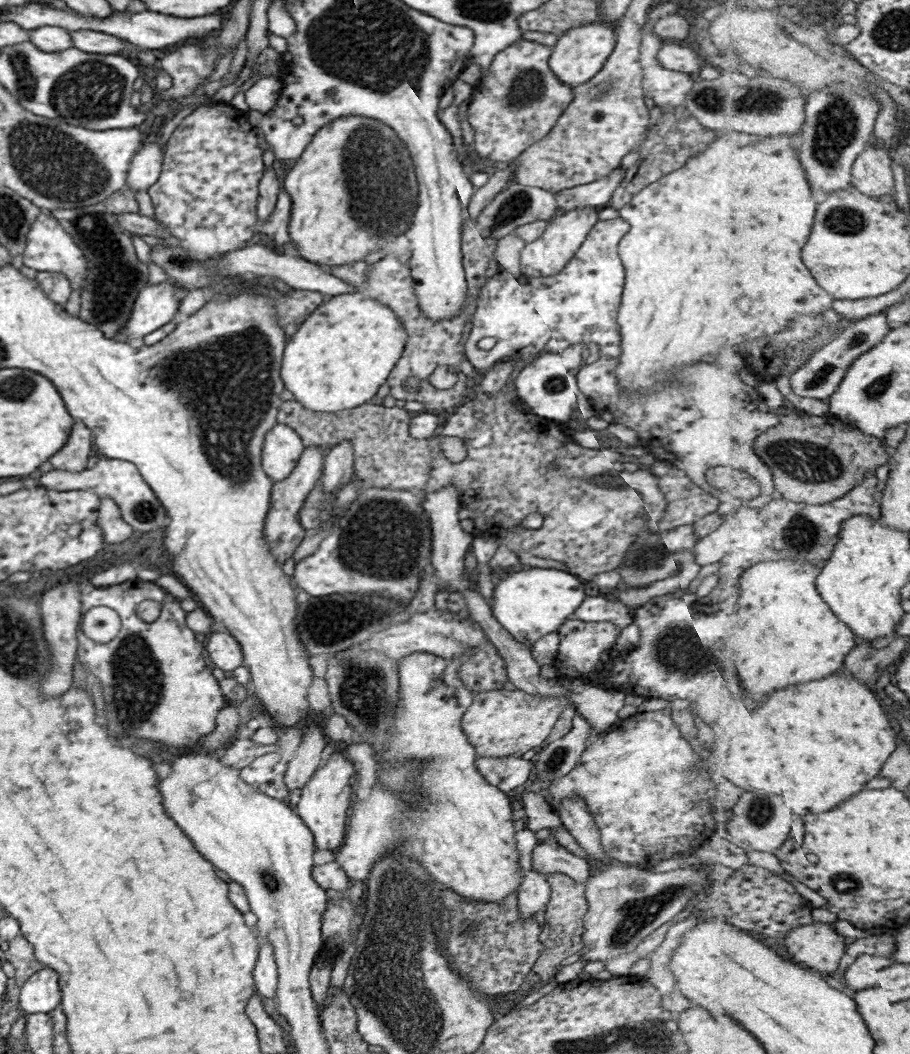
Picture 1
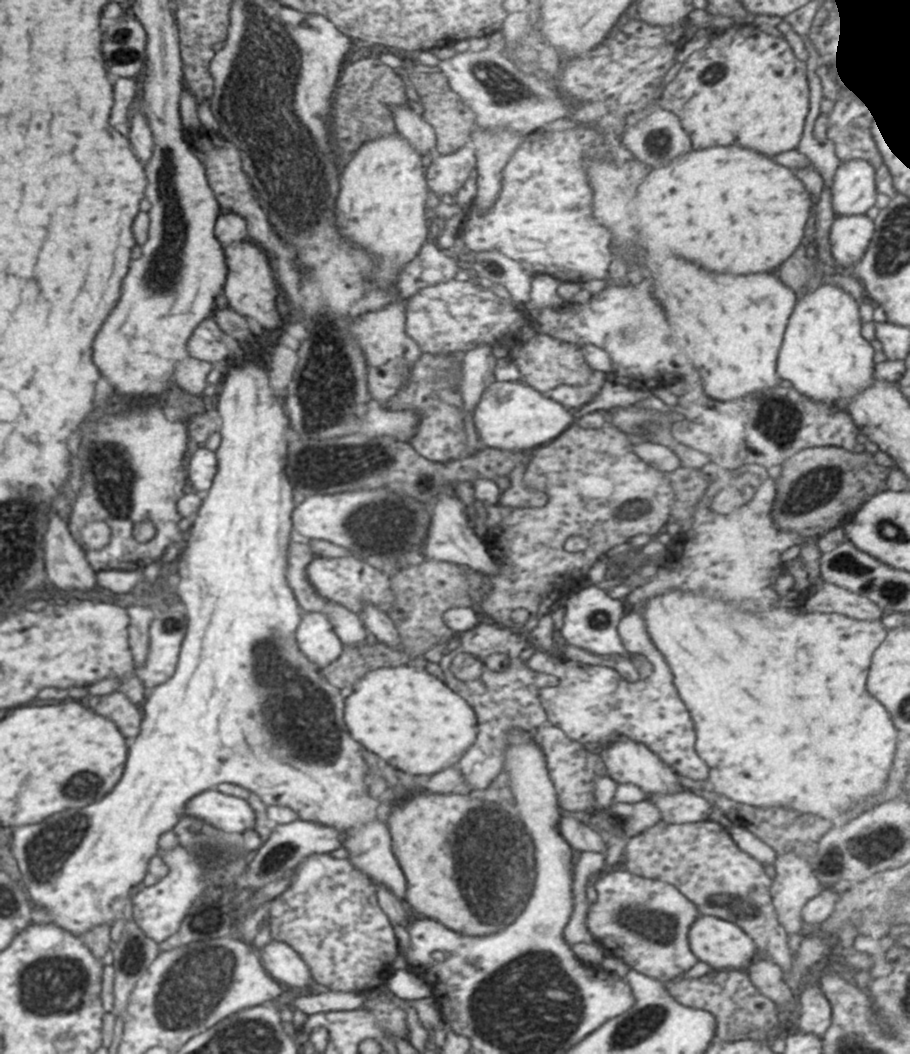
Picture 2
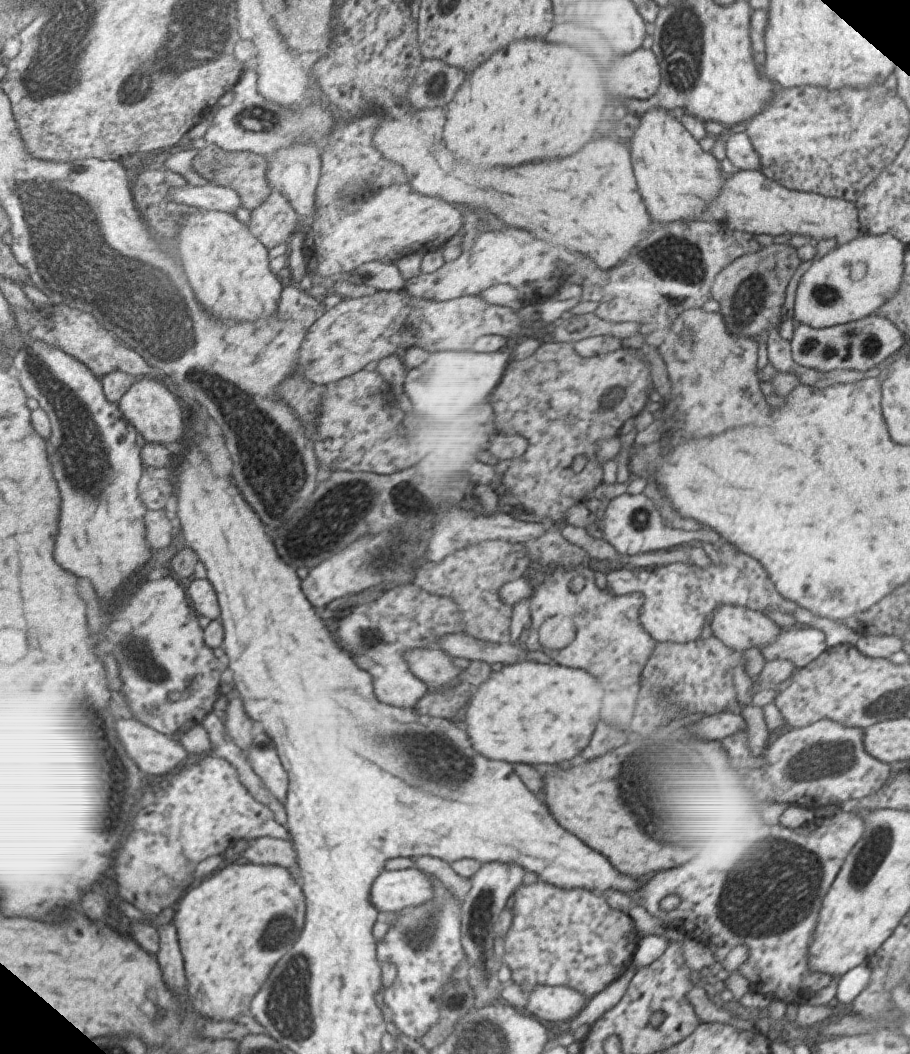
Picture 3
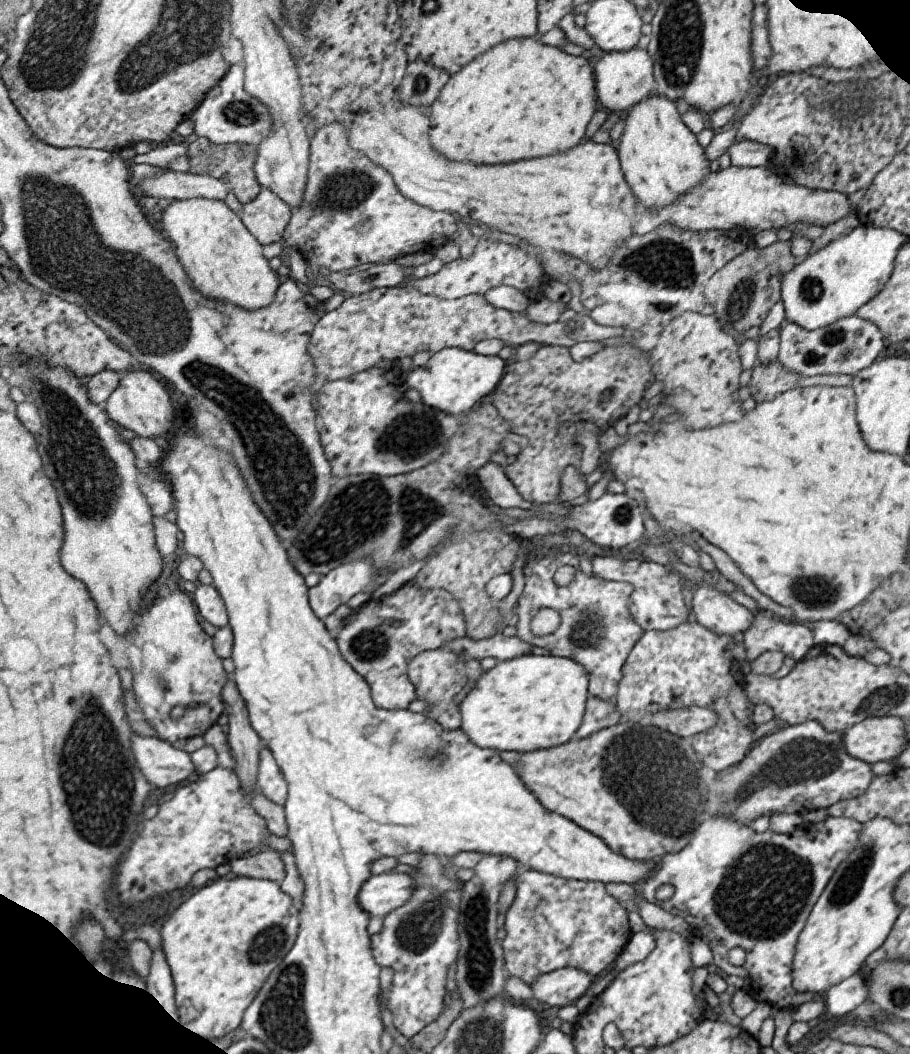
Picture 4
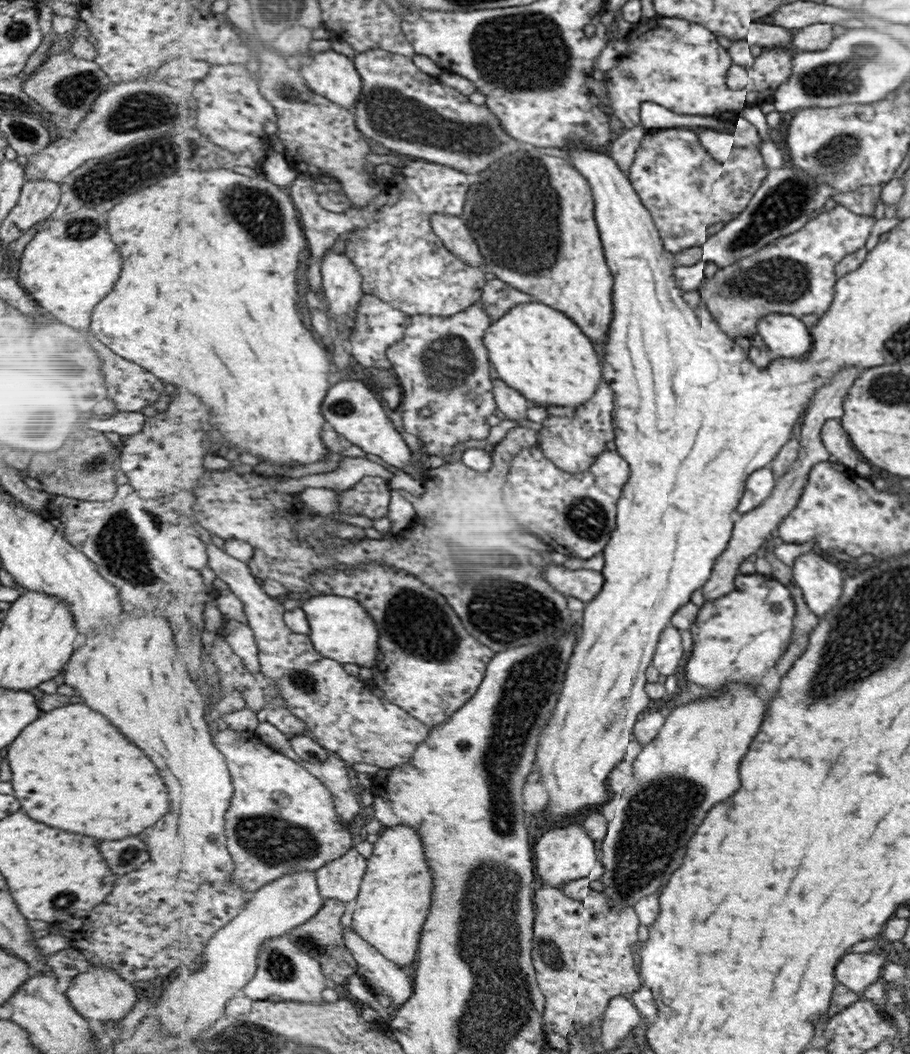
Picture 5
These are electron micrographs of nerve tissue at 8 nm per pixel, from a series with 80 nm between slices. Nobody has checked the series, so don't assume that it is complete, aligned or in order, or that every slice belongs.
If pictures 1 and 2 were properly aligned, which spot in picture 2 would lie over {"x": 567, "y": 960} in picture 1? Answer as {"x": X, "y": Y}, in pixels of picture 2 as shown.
{"x": 430, "y": 70}

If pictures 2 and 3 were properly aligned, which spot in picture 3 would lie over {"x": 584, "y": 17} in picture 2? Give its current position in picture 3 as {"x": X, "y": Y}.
{"x": 310, "y": 23}

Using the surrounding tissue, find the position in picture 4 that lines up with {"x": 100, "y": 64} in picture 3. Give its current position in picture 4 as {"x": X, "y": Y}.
{"x": 96, "y": 55}

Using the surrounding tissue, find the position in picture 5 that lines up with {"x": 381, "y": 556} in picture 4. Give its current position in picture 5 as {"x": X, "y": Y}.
{"x": 522, "y": 568}

